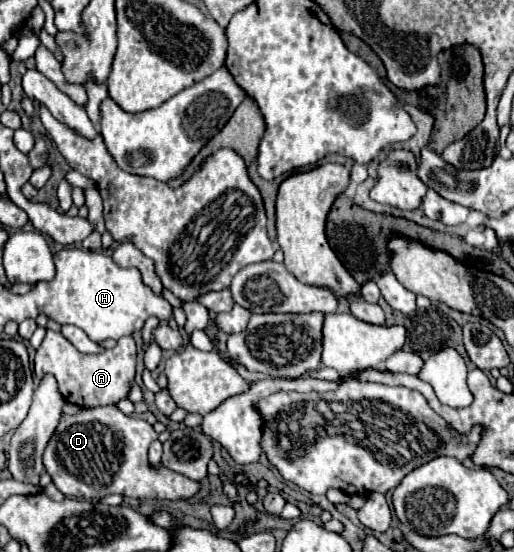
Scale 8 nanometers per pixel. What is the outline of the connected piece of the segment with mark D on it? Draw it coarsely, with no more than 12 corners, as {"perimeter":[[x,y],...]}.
{"perimeter":[[116,406],[62,416],[44,466],[68,498],[182,500],[158,434]]}

